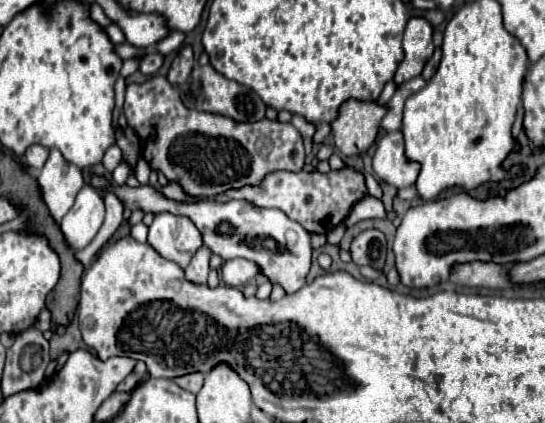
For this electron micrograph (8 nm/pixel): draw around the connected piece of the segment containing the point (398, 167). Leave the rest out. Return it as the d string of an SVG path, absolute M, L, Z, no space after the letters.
M402 131L386 133L380 137L380 141L376 143L376 153L372 157L372 165L380 179L398 189L412 187L420 173L420 163L406 157Z

